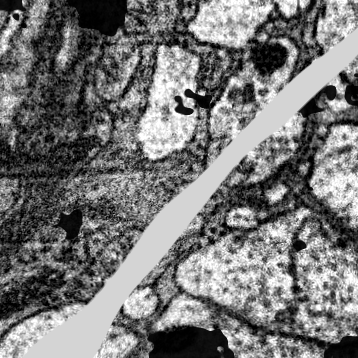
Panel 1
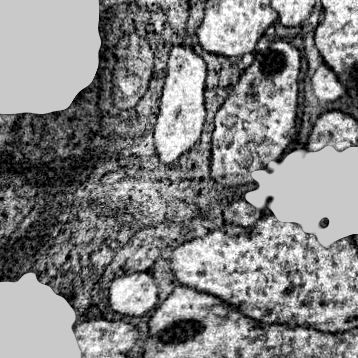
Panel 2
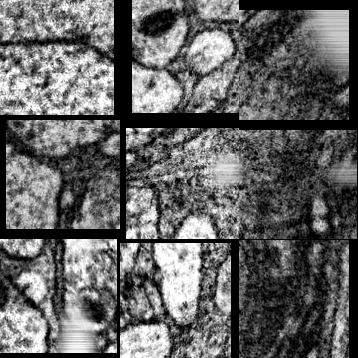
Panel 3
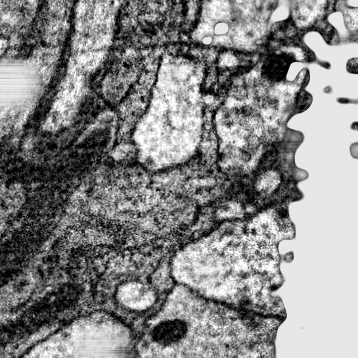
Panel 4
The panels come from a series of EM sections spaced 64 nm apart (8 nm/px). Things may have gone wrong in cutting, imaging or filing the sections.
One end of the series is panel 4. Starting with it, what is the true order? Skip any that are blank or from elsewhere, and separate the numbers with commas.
4, 1, 2, 3

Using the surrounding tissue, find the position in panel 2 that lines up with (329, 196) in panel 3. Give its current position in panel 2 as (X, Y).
(25, 153)

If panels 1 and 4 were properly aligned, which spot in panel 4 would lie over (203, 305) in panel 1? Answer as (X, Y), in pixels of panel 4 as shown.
(201, 297)

